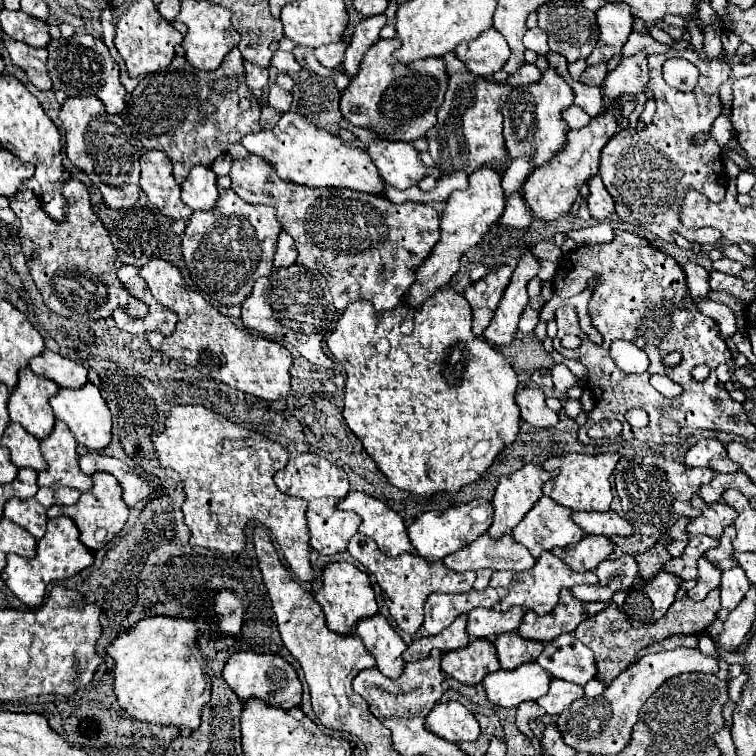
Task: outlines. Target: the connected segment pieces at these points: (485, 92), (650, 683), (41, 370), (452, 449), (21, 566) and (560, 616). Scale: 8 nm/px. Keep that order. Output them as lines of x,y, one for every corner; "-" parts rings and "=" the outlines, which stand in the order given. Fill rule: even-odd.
452,52
442,56
446,64
448,74
448,90
444,104
438,108
438,124
426,134
428,138
428,152
436,162
436,168
444,174
438,186
432,192
424,194
398,194
398,190
392,192
394,202
440,202
450,196
454,190
464,190
468,184
468,176
482,168
492,166
496,162
496,168
502,166
508,158
504,136
502,136
502,100
508,96
506,88
494,80
474,76
=
676,648
672,652
656,652
646,654
630,668
626,668
612,684
604,690
604,694
596,698
580,698
566,712
558,716
558,728
568,746
574,746
578,752
588,754
614,754
620,752
622,746
628,744
630,732
638,720
640,708
646,700
672,676
680,676
686,672
712,672
716,674
718,658
702,654
698,648
=
44,350
40,356
32,358
28,366
34,374
50,378
56,384
66,386
66,388
78,388
84,382
88,382
88,372
84,366
80,366
60,354
54,354
50,350
=
444,286
444,288
436,290
420,308
412,308
410,304
400,302
390,312
376,312
370,302
364,302
364,300
354,302
354,304
350,304
350,308
344,310
344,314
339,316
335,329
326,339
328,350
332,352
332,356
338,362
342,362
342,366
346,370
344,408
342,408
344,420
346,420
348,428
364,444
366,452
374,458
378,468
386,474
386,478
400,490
408,490
408,492
418,494
418,496
430,496
430,494
442,492
442,490
456,492
464,484
478,480
480,474
494,462
496,454
506,444
512,444
516,440
516,434
520,430
520,412
518,412
518,406
516,406
516,400
514,400
516,390
518,390
516,372
510,366
510,362
494,346
486,344
486,340
472,334
470,324
472,324
472,310
470,310
470,304
466,302
464,294
458,292
454,286
-
406,320
412,320
412,330
408,334
402,332
402,324
=
50,518
48,526
46,526
46,534
44,538
38,540
38,552
34,558
22,558
18,554
8,554
8,562
4,568
4,580
8,584
8,588
28,606
28,608
36,608
42,604
44,596
46,596
46,586
54,580
62,580
68,576
74,576
76,572
84,570
86,566
90,566
94,560
92,550
86,548
80,540
78,540
78,528
76,524
66,518
=
564,588
560,592
560,600
558,600
556,608
550,614
538,616
532,610
528,610
522,624
520,624
520,628
518,628
518,634
522,638
528,638
528,640
550,642
560,634
574,632
574,628
580,622
584,622
590,616
602,612
606,606
608,606
606,602
582,602
582,600
576,600
572,596
572,592

